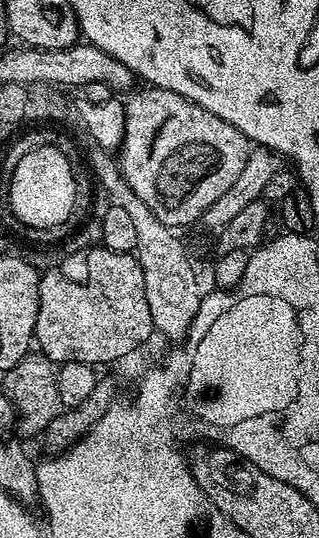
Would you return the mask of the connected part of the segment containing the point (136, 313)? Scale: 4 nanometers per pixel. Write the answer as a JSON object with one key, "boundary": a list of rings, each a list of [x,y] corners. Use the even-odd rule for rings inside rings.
{"boundary":[[[93,245],[88,250],[65,255],[60,263],[41,274],[34,343],[39,354],[45,355],[53,363],[112,363],[115,359],[124,359],[131,351],[138,350],[151,335],[154,335],[154,328],[149,302],[146,301],[143,273],[135,254],[114,253],[102,245]]]}

